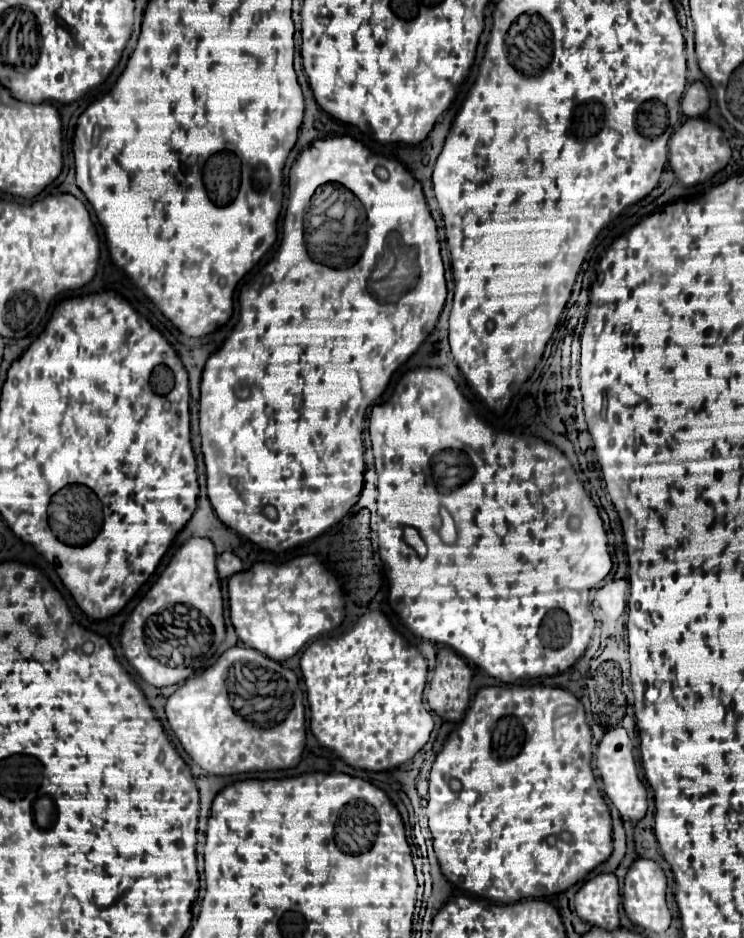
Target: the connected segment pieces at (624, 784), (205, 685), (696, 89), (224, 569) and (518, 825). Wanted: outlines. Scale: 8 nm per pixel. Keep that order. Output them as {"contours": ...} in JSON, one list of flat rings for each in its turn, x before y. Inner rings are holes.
{"contours":[[[617,726,603,736,603,740,599,742,599,748,597,748,597,762,595,764,599,770,599,778,603,781,603,790,611,798,613,806,621,812,621,816,631,822,641,820,647,812,647,790,645,790,643,782,639,780,633,752,631,752,631,742,629,742,625,728]],[[243,644,227,648,213,666,185,680,167,698,165,714,193,762,217,776,293,768,305,748,305,706,297,676]],[[693,82,687,86,681,100,681,110,685,116,703,116,709,108,709,92,703,82]],[[223,552,217,556,217,572,221,578,229,578,235,572,239,572,243,568,241,560,233,554,233,552]],[[489,686,484,687,475,694,461,726,451,732,443,744,443,750,437,754,433,768,429,772,429,802,427,802,427,818,429,818,429,830,433,834,433,848,435,856,441,864,441,872,449,882,453,882,457,888,467,890,471,894,477,894,481,898,511,904,519,902,523,898,545,898,551,894,565,892,569,886,573,886,577,880,585,878,595,866,605,862,613,852,611,842,611,814,601,798,601,792,597,788,593,770,591,770,591,728,585,722,585,710,583,704,569,692,569,690,546,686],[457,778,461,782,461,790,453,792,449,788,449,780],[561,832,569,832,573,836,571,842,563,842,559,838]]]}

